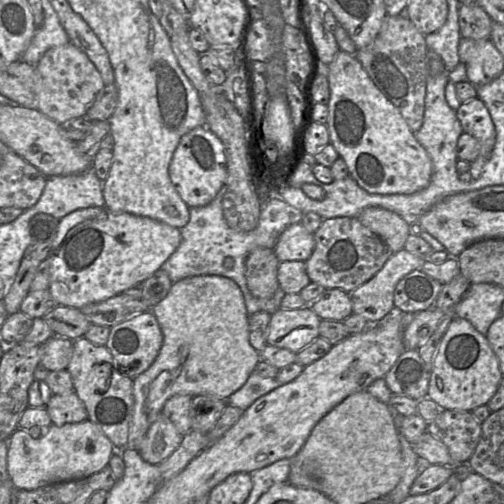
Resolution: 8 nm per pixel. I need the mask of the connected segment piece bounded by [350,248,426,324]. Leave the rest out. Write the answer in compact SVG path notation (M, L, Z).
M404 248L392 254L384 266L367 282L353 290L353 313L365 318L368 324L383 320L394 309L394 290L408 273L421 269L426 257Z

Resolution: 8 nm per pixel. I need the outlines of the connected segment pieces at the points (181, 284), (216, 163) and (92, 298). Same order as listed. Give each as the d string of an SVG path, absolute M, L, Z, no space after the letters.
M200 275L174 282L164 299L151 309L163 333L163 343L151 366L133 379L134 406L129 427L128 446L139 452L139 445L157 419L166 401L174 395L214 395L223 400L240 389L261 360L250 344L249 315L244 295L235 281L219 275Z
M206 126L192 129L181 137L168 172L176 191L190 208L208 205L226 183L226 157L222 142Z
M106 207L76 210L59 221L47 258L50 265L49 292L58 305L80 309L105 301L149 279L181 243L181 230L160 221L129 213L114 213Z

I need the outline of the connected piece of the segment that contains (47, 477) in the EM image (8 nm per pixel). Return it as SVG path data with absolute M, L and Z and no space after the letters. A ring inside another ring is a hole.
M88 419L62 426L51 424L48 428L18 428L7 442L7 472L16 490L36 490L55 483L86 478L104 469L115 452L111 441Z

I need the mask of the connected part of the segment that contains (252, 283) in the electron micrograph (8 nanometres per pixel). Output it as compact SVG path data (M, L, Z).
M264 247L253 249L245 261L247 287L255 298L268 299L279 286L279 260L274 250Z

